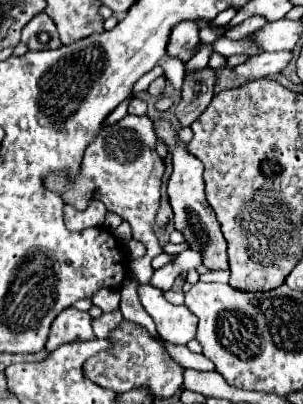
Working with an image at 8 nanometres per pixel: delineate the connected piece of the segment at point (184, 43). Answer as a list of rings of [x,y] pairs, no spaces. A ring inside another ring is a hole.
[[[181,21],[173,31],[171,31],[171,41],[167,47],[167,53],[171,57],[181,59],[187,63],[197,49],[199,43],[199,27],[195,21]]]

